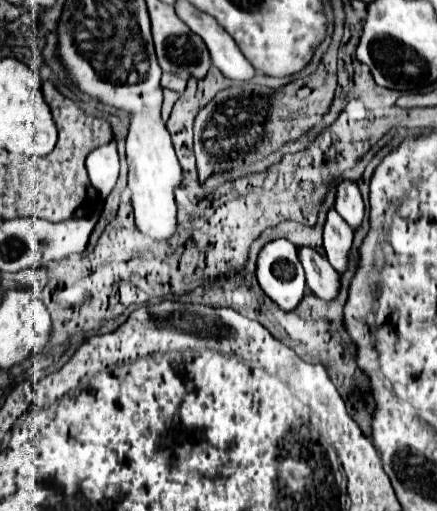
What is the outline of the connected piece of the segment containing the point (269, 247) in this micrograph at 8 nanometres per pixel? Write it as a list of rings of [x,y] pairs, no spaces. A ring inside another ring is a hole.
[[[285,238],[271,240],[261,248],[255,276],[261,290],[283,310],[295,308],[303,298],[305,272],[299,264],[297,246]]]

